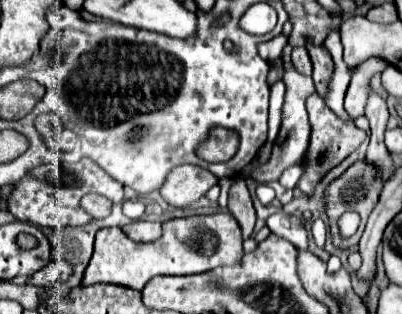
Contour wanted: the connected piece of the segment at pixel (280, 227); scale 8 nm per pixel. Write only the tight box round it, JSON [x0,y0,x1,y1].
[267,212,307,248]

